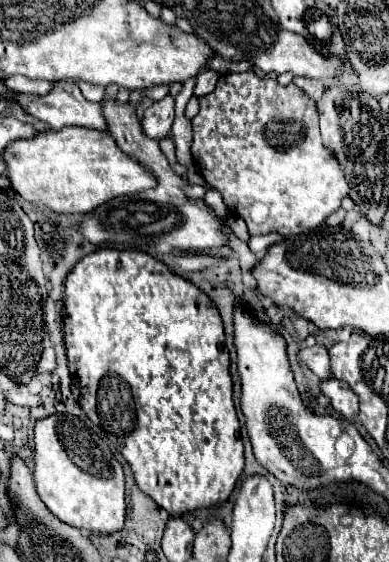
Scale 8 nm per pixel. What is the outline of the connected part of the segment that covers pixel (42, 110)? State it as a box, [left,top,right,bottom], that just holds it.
[19,79,107,131]

